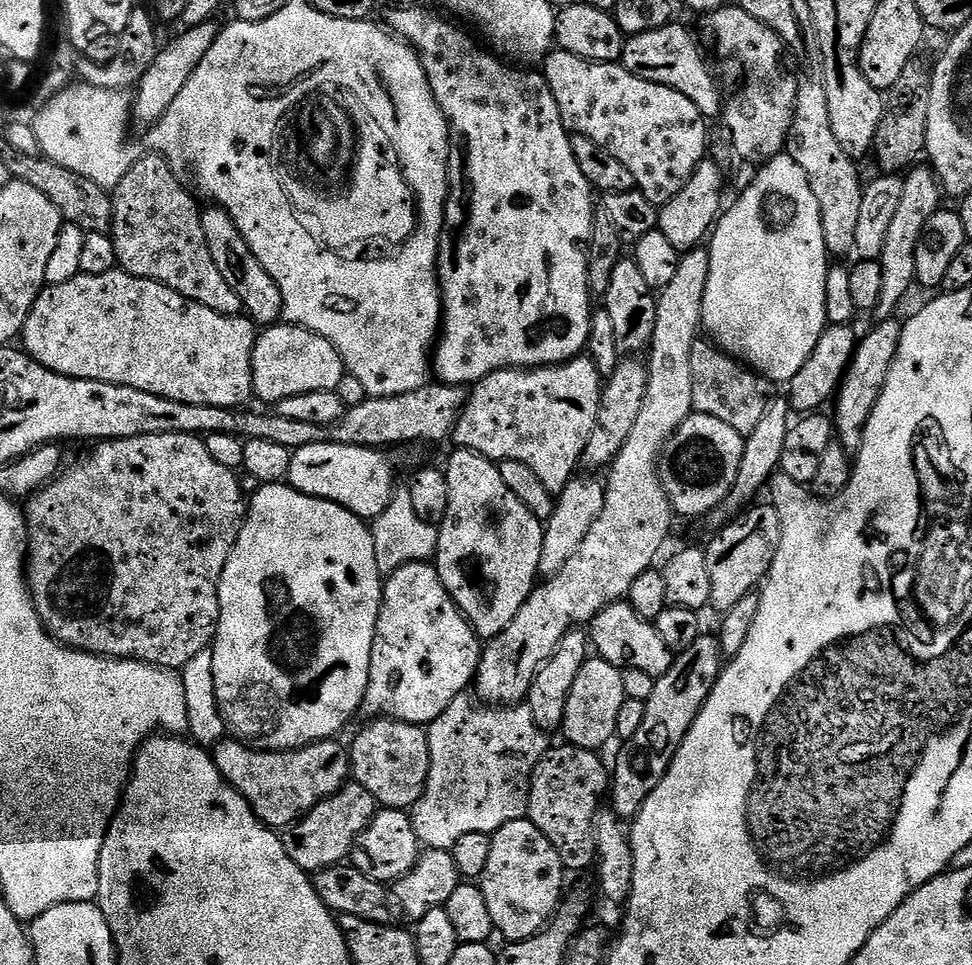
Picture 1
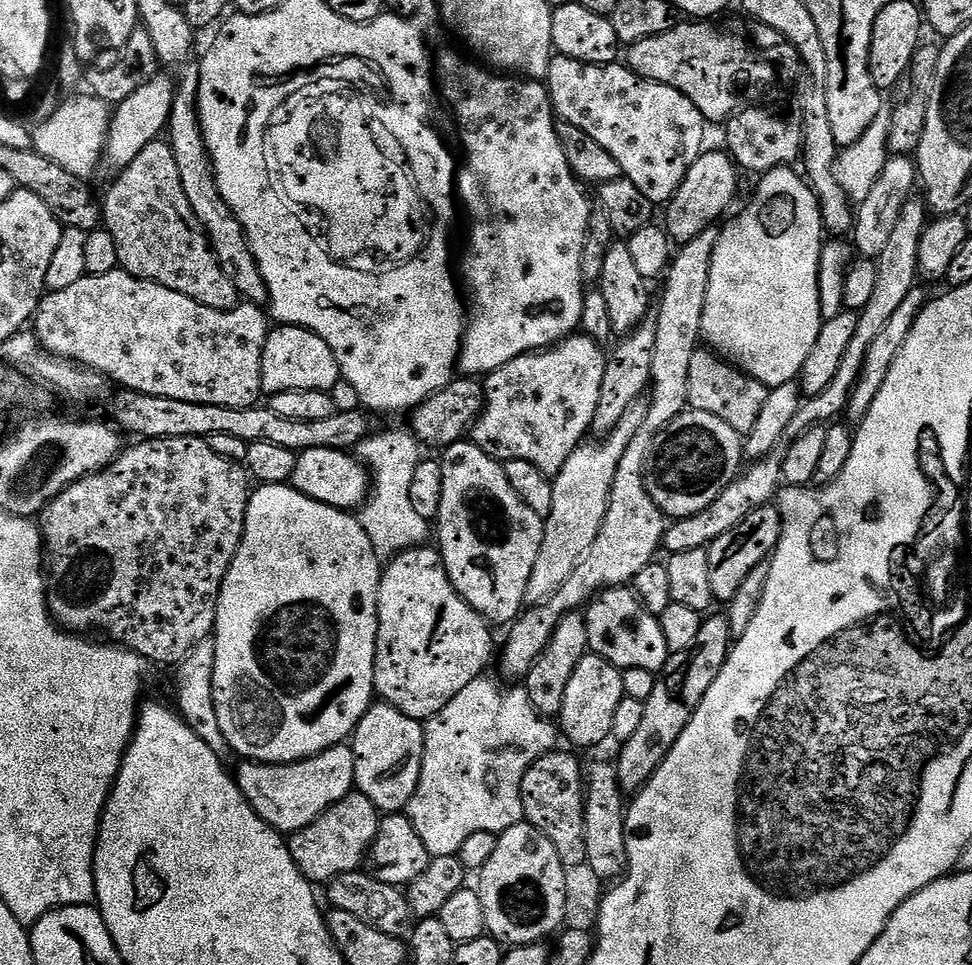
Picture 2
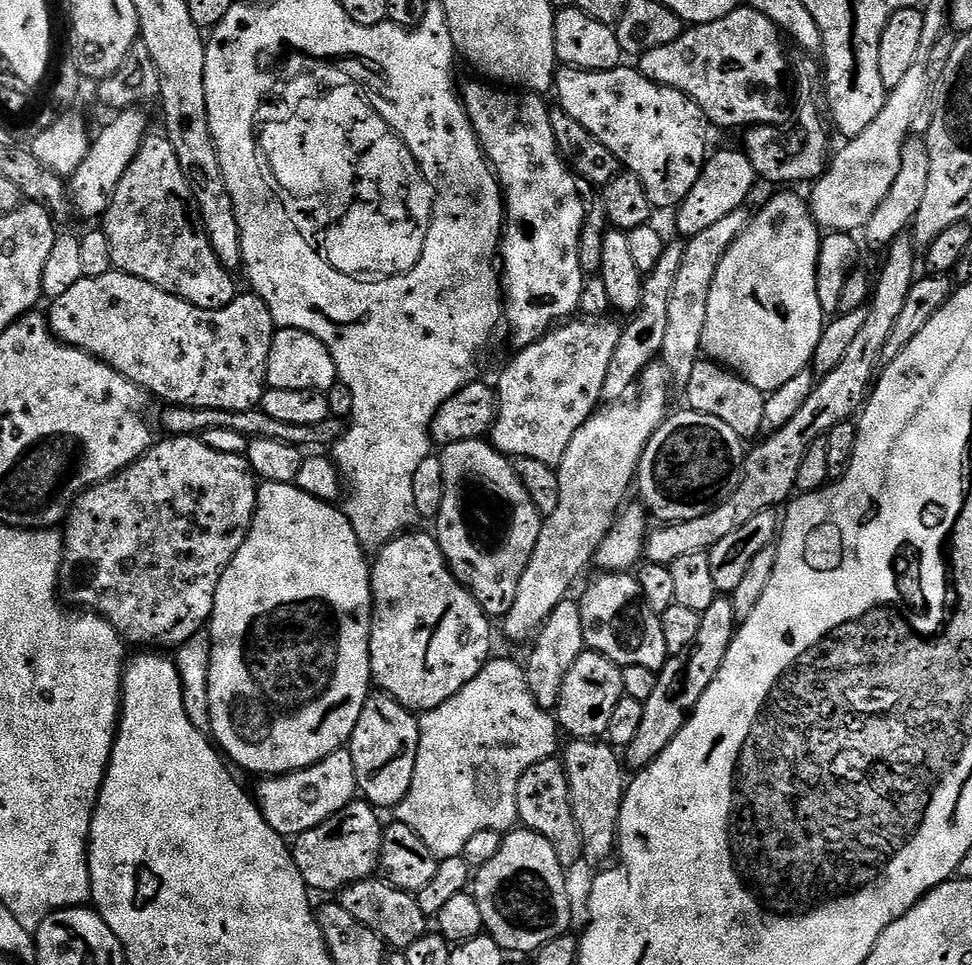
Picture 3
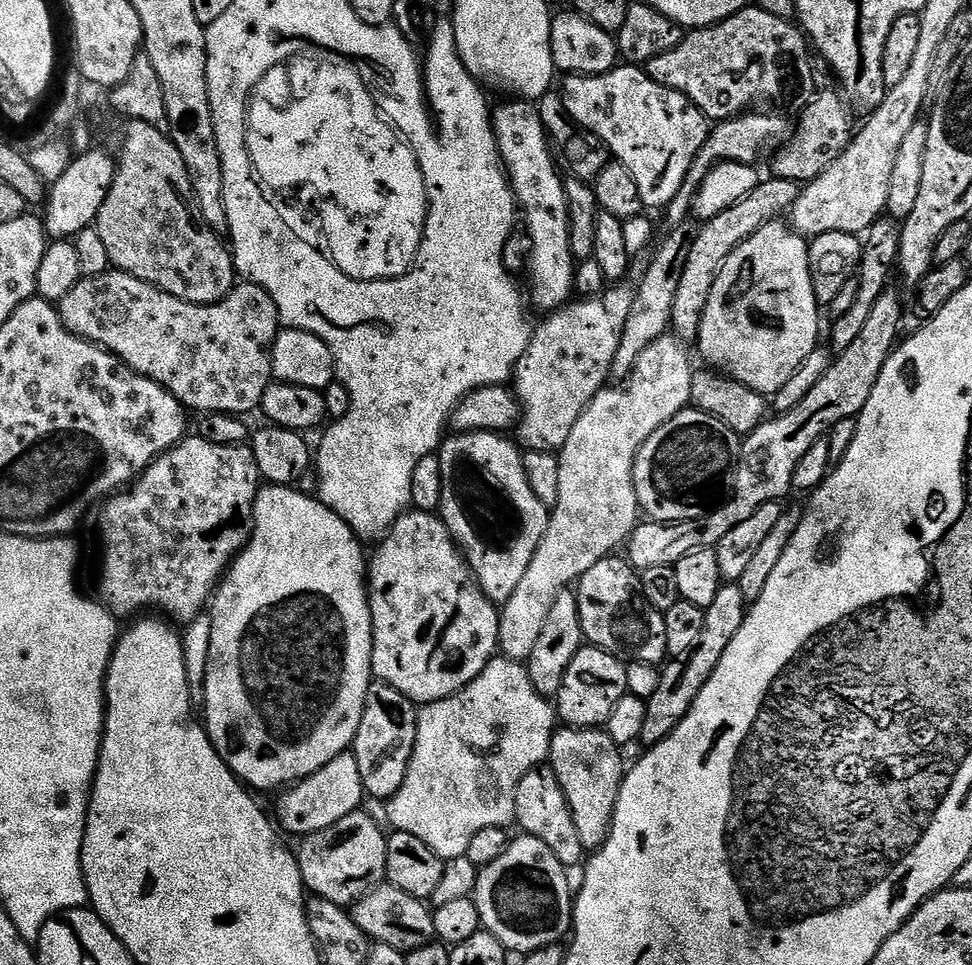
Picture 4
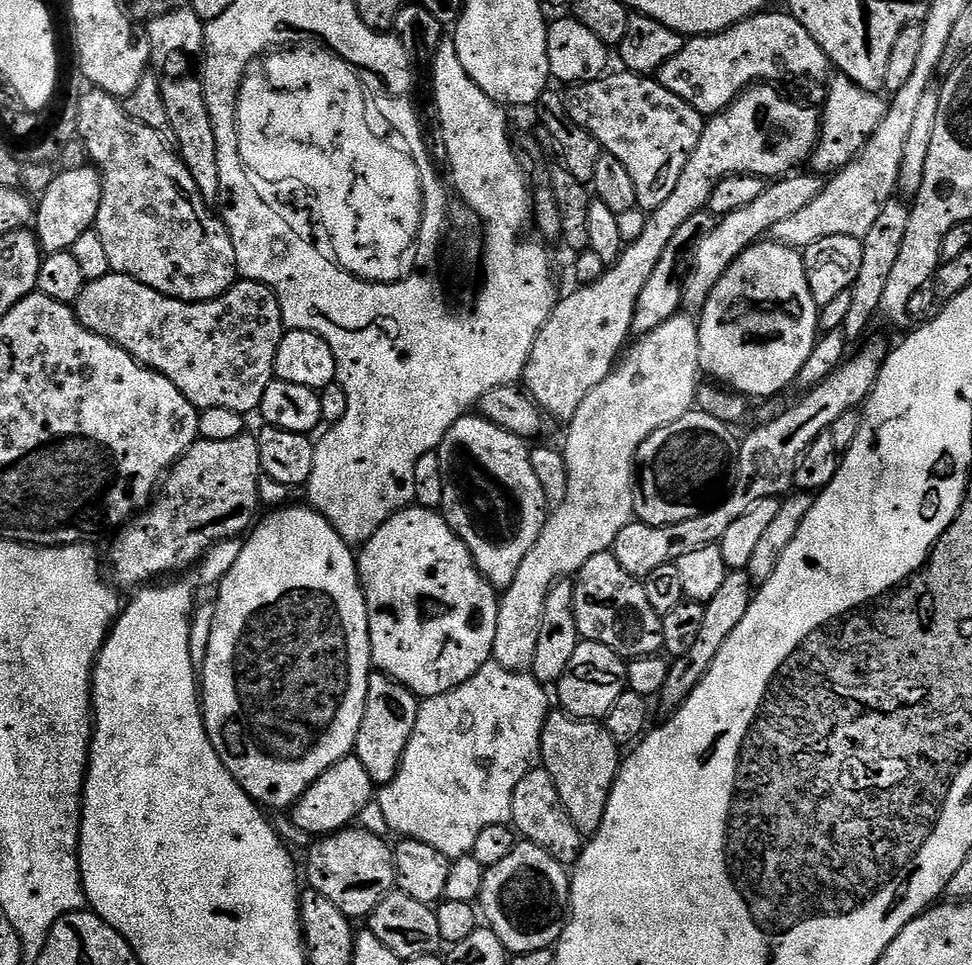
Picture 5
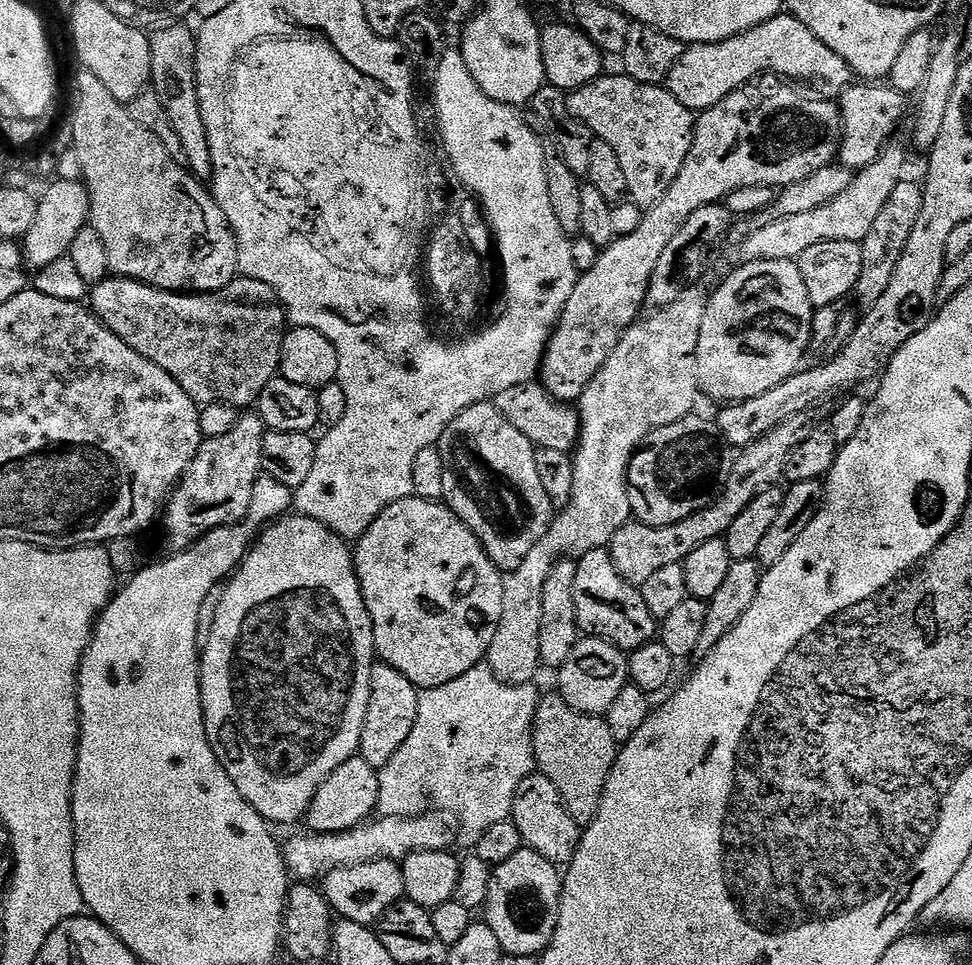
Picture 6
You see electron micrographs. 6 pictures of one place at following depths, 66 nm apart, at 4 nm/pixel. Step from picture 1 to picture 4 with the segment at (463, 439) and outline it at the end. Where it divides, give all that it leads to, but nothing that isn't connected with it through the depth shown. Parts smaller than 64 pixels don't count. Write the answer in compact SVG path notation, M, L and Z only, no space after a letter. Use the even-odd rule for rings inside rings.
M608 286L601 296L580 298L575 301L577 304L569 302L545 315L540 325L535 325L532 341L514 369L514 393L520 402L520 423L514 429L514 436L527 451L559 453L586 406L590 406L592 399L609 383L614 354L618 342L622 342L622 330L630 314L633 293L631 287L620 287L624 286Z

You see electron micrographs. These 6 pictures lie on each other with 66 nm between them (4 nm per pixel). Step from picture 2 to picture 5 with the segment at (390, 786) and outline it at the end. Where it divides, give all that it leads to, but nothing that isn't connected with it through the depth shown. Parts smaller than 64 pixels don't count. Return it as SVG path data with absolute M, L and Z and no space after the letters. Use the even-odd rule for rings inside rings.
M373 671L368 677L366 706L354 755L360 759L362 766L366 766L366 774L370 774L373 785L389 784L398 774L406 746L410 742L410 734L414 734L414 722L418 718L420 706L421 701L410 689L397 680L391 680L383 672Z

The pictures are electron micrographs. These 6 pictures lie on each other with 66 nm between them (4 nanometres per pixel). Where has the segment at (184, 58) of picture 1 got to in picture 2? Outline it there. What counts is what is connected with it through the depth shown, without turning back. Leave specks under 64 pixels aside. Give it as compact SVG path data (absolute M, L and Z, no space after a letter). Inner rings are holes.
M157 74L148 80L126 102L115 105L110 116L108 126L108 145L104 148L104 159L113 170L119 170L130 166L146 146L150 146L155 140L161 139L165 135L170 110L174 106L174 94L176 93L176 83L173 77Z

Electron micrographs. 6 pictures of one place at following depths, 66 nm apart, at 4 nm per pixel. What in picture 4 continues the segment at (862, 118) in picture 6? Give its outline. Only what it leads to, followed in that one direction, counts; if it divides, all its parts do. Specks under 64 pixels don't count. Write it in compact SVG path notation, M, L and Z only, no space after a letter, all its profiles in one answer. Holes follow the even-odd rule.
M833 88L818 93L805 106L804 113L800 116L800 125L797 128L795 125L788 139L773 153L775 156L769 172L773 179L790 180L799 184L811 183L847 150L854 135L851 116L853 113L847 99Z

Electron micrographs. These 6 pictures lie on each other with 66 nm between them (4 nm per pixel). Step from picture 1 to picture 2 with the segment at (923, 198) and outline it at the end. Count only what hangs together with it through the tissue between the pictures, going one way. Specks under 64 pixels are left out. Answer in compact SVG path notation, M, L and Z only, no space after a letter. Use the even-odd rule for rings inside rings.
M913 198L906 202L906 206L902 208L902 214L898 216L894 231L888 239L886 250L882 250L882 254L875 257L878 266L878 283L874 289L874 295L859 312L858 331L855 332L854 339L850 342L849 349L846 350L846 358L842 358L842 366L838 370L838 374L834 376L834 382L830 382L830 386L822 394L803 401L799 419L805 420L805 425L816 426L821 422L835 421L845 415L848 400L858 382L862 366L866 362L870 344L874 342L874 338L878 338L882 326L886 326L886 322L890 322L894 310L898 310L898 306L902 306L906 294L910 294L910 290L917 287L920 276L918 242L922 242L924 227L930 222L929 209L926 207L925 201L919 199Z

